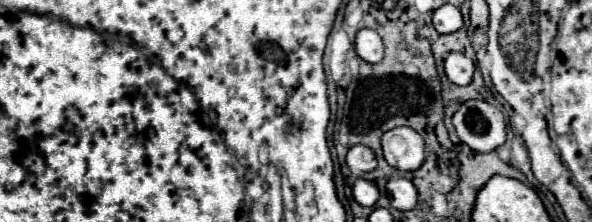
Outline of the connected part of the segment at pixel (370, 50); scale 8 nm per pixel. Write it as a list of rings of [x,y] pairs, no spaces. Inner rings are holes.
[[[361,28],[355,36],[355,52],[361,60],[375,64],[383,58],[383,40],[375,30]]]

